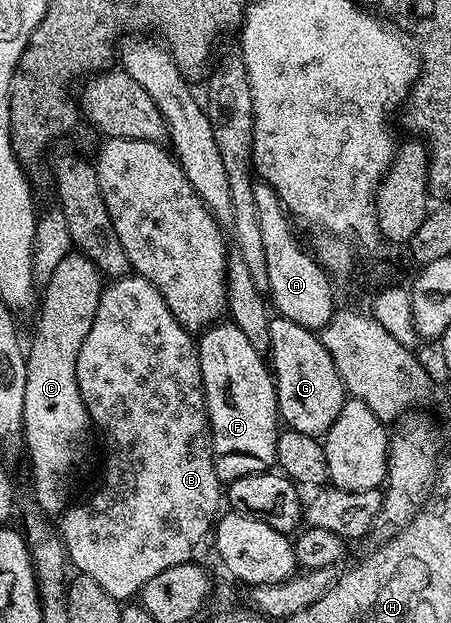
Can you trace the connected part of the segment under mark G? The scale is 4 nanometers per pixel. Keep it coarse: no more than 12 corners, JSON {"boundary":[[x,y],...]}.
{"boundary":[[273,325],[287,429],[323,437],[348,393],[319,335]]}

